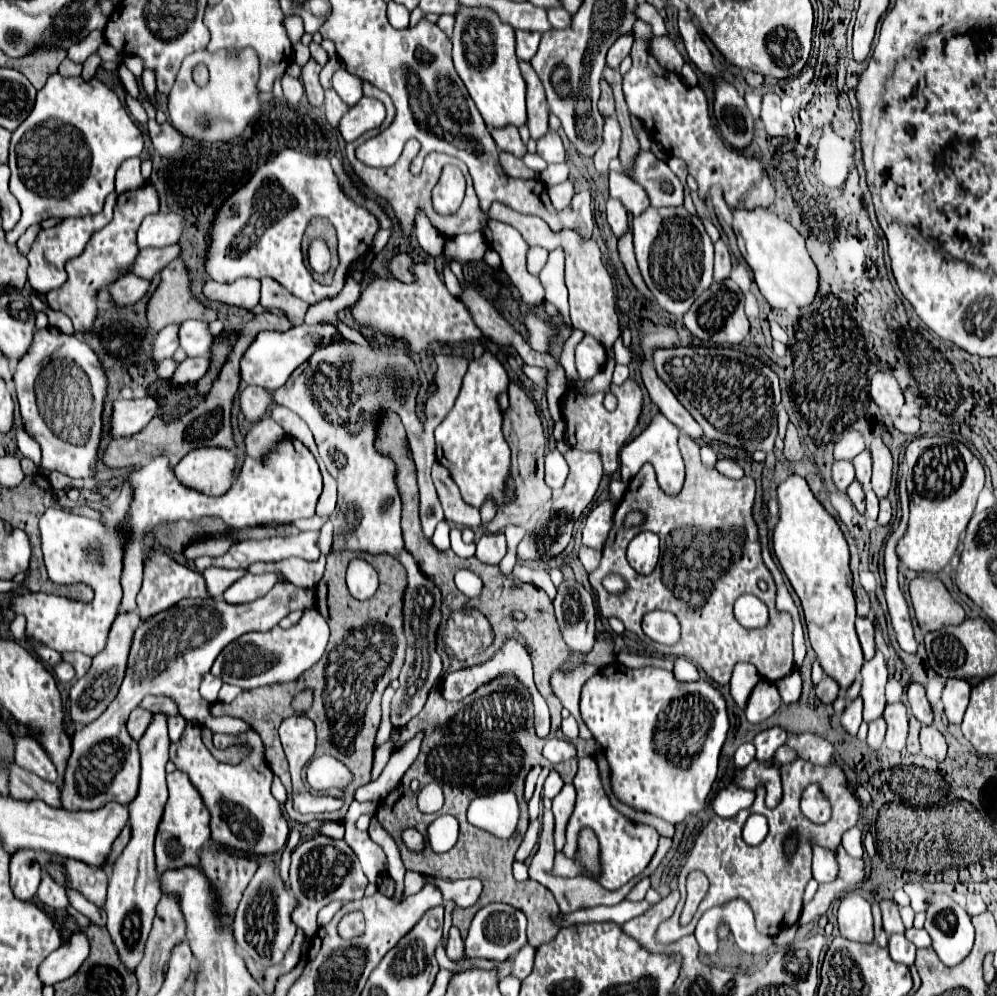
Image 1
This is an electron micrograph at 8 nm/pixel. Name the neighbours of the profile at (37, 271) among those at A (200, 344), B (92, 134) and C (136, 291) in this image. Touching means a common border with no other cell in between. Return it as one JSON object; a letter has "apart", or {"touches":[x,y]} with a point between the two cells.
{"A":"apart","B":{"touches":[94,213]},"C":"apart"}

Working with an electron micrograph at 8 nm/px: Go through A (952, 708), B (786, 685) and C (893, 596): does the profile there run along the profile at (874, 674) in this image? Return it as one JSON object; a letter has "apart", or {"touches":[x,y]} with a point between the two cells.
{"A":"apart","B":"apart","C":"apart"}

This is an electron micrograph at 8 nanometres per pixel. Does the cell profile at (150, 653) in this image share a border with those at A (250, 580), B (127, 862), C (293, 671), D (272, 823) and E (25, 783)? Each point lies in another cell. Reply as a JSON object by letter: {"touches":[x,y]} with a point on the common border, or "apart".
{"A":{"touches":[254,599]},"B":{"touches":[139,774]},"C":{"touches":[236,639]},"D":{"touches":[194,720]},"E":{"touches":[58,794]}}

